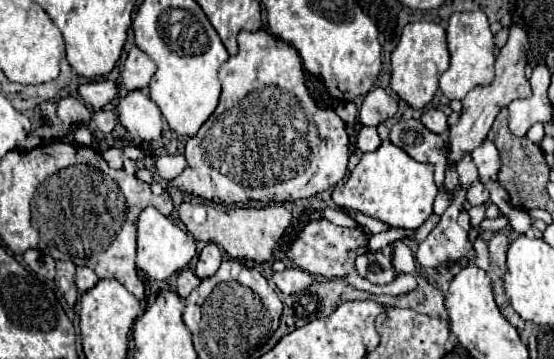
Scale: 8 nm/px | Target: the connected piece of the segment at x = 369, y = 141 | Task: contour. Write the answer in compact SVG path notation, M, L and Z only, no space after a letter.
M363 127L363 129L359 131L359 137L357 137L357 149L359 149L361 153L375 151L379 145L381 145L381 139L379 139L375 127Z

